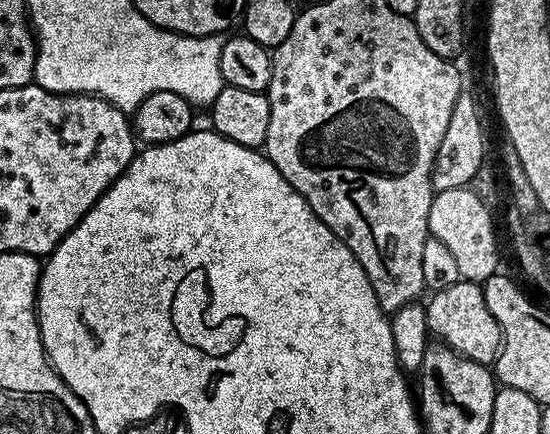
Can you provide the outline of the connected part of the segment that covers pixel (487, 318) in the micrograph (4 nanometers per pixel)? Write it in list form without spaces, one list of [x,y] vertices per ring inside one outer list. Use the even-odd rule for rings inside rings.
[[[461,279],[454,287],[432,293],[426,301],[428,331],[437,342],[449,345],[455,353],[491,366],[500,352],[500,324],[486,307],[483,288],[477,282]]]

